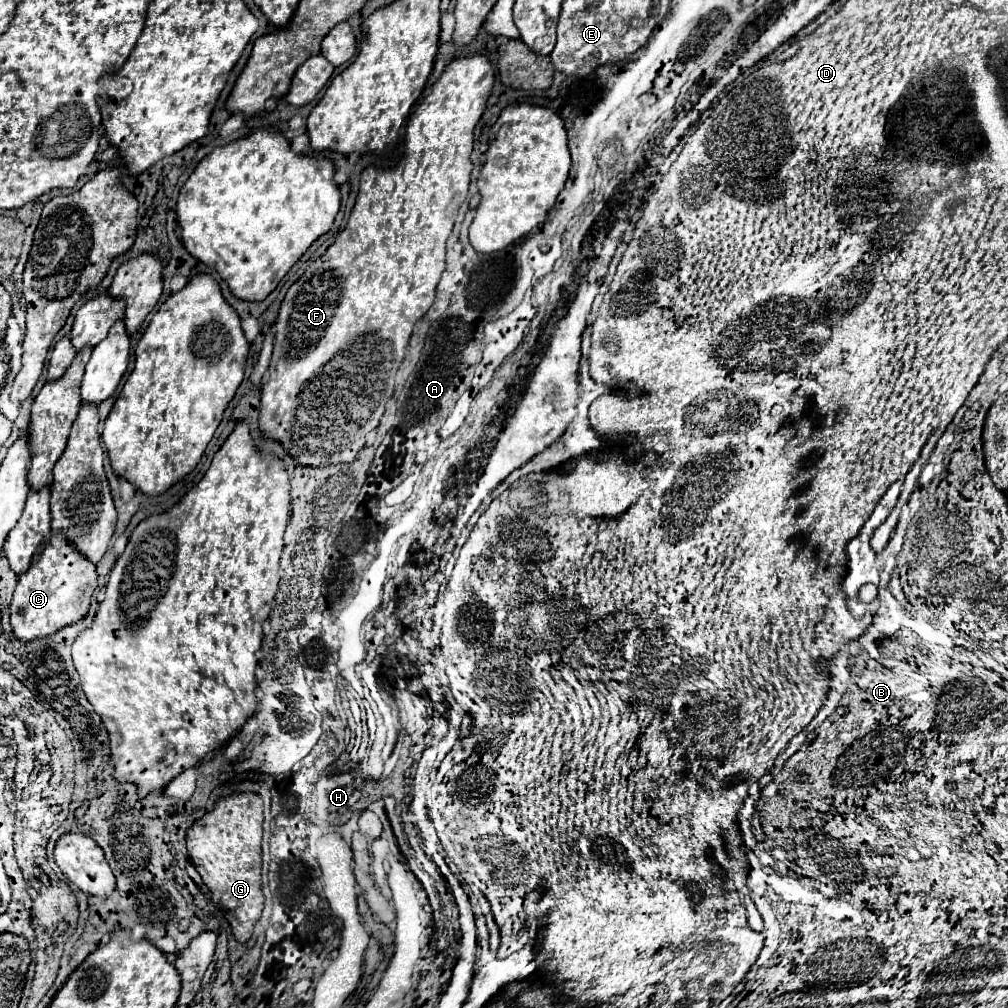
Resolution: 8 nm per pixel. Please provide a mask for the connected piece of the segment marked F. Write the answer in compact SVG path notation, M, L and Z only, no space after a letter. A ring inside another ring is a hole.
M477 53L465 59L453 59L445 71L441 73L441 77L435 81L435 85L431 87L431 93L423 99L423 103L415 109L415 113L411 115L411 119L407 121L407 129L405 129L405 153L401 155L401 161L393 167L367 167L361 175L361 187L359 187L359 195L355 201L355 207L351 211L349 223L347 227L339 233L339 237L335 239L335 243L327 249L327 253L313 261L309 265L309 269L303 273L303 277L293 283L281 303L277 321L275 321L275 343L273 343L273 357L267 369L267 377L263 381L261 387L261 407L259 407L259 429L267 439L273 439L277 443L283 445L283 449L297 461L297 465L303 467L317 467L317 451L319 453L327 453L331 449L331 453L335 455L335 449L339 447L339 451L349 449L349 445L355 443L355 453L353 453L353 461L359 453L359 449L365 447L365 435L369 431L373 431L379 425L381 415L385 413L385 403L391 399L393 395L393 387L395 387L395 373L399 369L399 363L405 355L405 347L409 345L409 337L413 333L415 323L429 311L429 307L433 305L435 299L435 287L441 279L441 273L445 269L445 243L451 235L457 211L461 207L461 203L465 201L467 193L469 193L469 183L471 183L471 171L473 171L473 163L469 161L471 151L473 151L473 129L477 125L477 121L483 115L487 97L491 95L491 87L493 87L493 69L489 63L487 53Z

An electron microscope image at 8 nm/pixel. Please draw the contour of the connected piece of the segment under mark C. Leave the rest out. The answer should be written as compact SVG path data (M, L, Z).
M53 533L47 547L43 549L43 553L35 557L29 571L25 571L17 581L13 601L11 601L11 627L13 627L15 637L23 643L31 643L31 641L37 641L43 637L51 637L57 631L61 631L63 627L69 627L69 625L81 621L89 611L89 599L91 599L95 587L97 587L95 565L85 561L77 551L73 551L73 545L69 545L65 541L65 537Z

